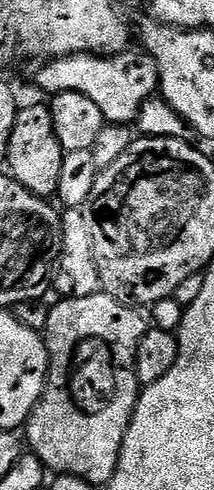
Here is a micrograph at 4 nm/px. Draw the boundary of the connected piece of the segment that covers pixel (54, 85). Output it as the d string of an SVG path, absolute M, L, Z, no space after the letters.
M129 48L123 50L121 54L109 54L107 56L99 54L71 54L65 58L51 59L47 64L41 66L44 67L37 72L36 82L48 93L48 96L55 96L62 92L78 92L82 96L94 100L94 104L98 104L105 123L135 123L142 104L146 104L151 98L157 97L160 88L158 64L154 60L154 56L143 48L137 48L137 50Z

